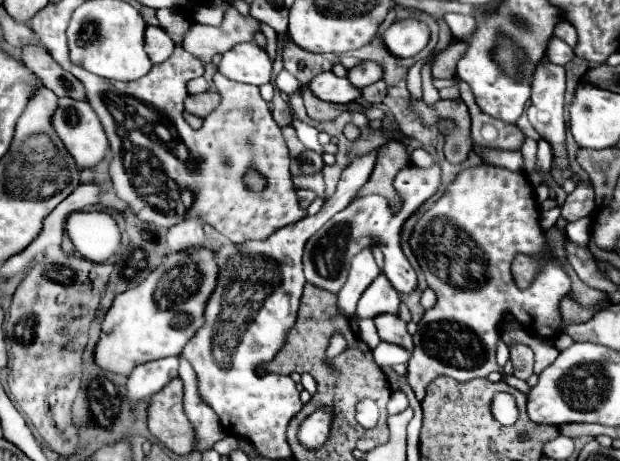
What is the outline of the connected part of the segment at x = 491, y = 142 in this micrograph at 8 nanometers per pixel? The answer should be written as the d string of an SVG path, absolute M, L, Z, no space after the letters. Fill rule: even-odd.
M459 81L459 89L461 89L461 99L465 101L465 105L469 107L469 113L471 113L471 137L477 147L505 149L505 151L515 151L521 147L525 135L521 133L521 129L517 125L503 123L499 119L489 117L487 113L483 113L477 107L473 93L465 81Z

